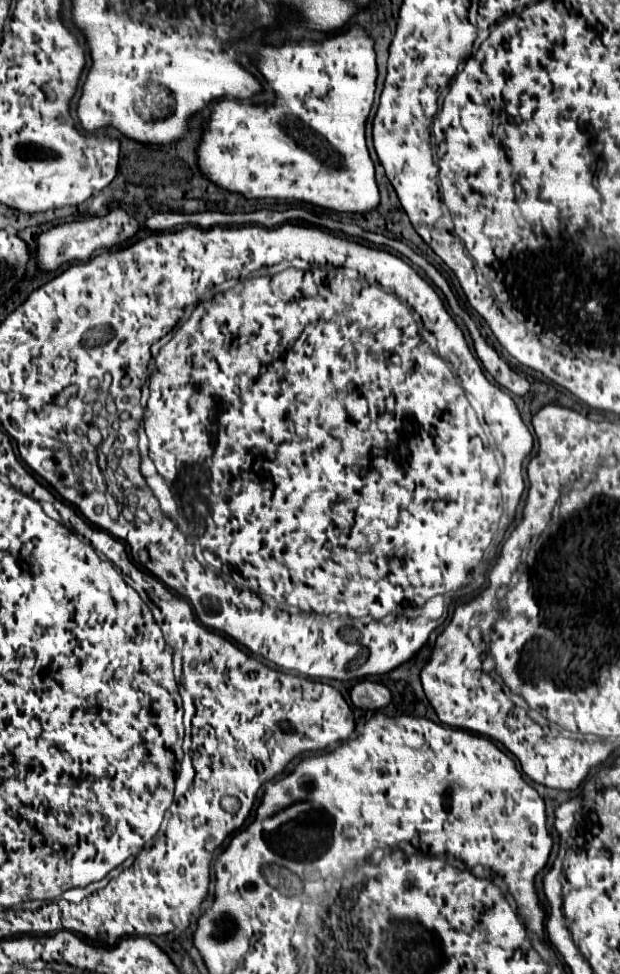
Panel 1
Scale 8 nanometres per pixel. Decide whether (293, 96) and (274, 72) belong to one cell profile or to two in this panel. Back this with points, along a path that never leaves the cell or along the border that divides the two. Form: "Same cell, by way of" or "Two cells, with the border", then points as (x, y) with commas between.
Same cell, by way of (288, 84)

